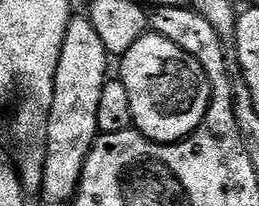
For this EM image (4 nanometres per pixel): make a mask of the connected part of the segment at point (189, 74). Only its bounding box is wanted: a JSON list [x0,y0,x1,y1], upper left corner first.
[120,34,210,144]

